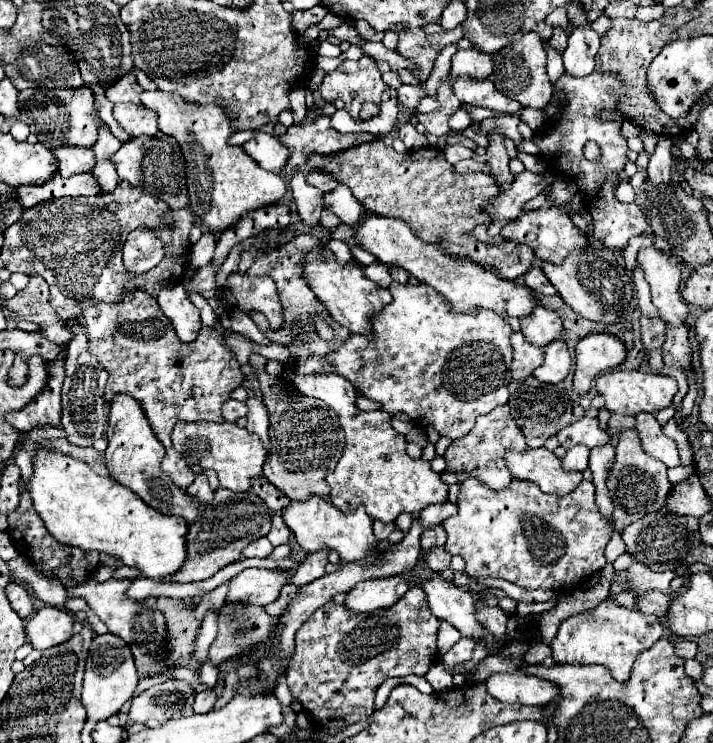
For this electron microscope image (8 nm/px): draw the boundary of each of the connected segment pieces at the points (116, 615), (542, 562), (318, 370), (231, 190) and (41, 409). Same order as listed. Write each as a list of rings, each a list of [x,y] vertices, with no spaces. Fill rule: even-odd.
[[[70,566],[64,568],[56,568],[54,576],[64,584],[68,598],[76,596],[76,598],[84,598],[88,602],[88,606],[100,616],[100,620],[108,626],[108,630],[116,636],[120,636],[132,650],[132,656],[136,660],[136,668],[140,672],[140,676],[158,676],[164,674],[166,666],[164,666],[164,616],[160,612],[156,612],[156,598],[146,598],[146,600],[132,600],[126,596],[128,586],[132,584],[132,580],[120,580],[120,578],[110,578],[106,582],[98,582],[94,578],[88,578],[86,582],[76,582],[70,576]]]
[[[468,478],[460,486],[458,514],[444,522],[448,534],[446,552],[460,554],[466,560],[466,570],[472,578],[502,578],[526,590],[564,590],[586,582],[594,572],[606,566],[604,548],[610,542],[612,530],[598,512],[594,502],[594,484],[580,482],[580,486],[568,496],[550,496],[540,492],[534,482],[512,480],[504,490],[486,488],[480,480]]]
[[[300,234],[296,236],[292,242],[284,244],[282,248],[258,254],[254,264],[248,268],[248,276],[270,276],[276,286],[278,286],[278,296],[280,296],[280,304],[282,304],[282,330],[286,332],[294,332],[296,340],[292,340],[290,344],[286,344],[286,348],[290,350],[290,368],[294,368],[298,374],[332,374],[336,372],[330,364],[324,362],[324,356],[334,352],[336,348],[340,348],[340,344],[346,342],[346,338],[350,336],[350,332],[346,328],[342,328],[340,324],[332,324],[332,316],[326,312],[324,304],[314,296],[314,292],[310,290],[310,286],[304,280],[304,270],[302,270],[302,258],[310,252],[310,248],[322,248],[322,242],[310,234]],[[314,316],[320,316],[324,322],[328,322],[334,330],[334,338],[332,340],[324,340],[318,336],[316,326],[314,326]]]
[[[142,92],[142,104],[158,114],[158,128],[176,138],[186,158],[186,180],[190,210],[212,232],[220,234],[232,228],[246,212],[272,206],[286,194],[282,176],[260,168],[240,146],[228,146],[232,134],[230,116],[216,104],[192,104],[172,92]]]
[[[64,360],[48,362],[50,380],[46,390],[18,412],[8,412],[6,420],[20,432],[30,432],[36,426],[60,428],[60,388],[64,380]]]

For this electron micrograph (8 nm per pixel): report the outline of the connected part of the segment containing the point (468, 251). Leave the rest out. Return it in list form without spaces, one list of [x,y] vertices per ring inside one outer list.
[[[376,138],[336,156],[310,156],[308,164],[314,170],[330,172],[338,182],[346,184],[366,210],[404,220],[424,242],[440,246],[454,258],[470,258],[482,268],[494,268],[508,280],[516,280],[532,268],[534,252],[530,254],[526,244],[508,240],[500,244],[482,244],[472,234],[480,222],[490,222],[490,216],[482,212],[482,204],[498,194],[498,186],[494,178],[484,172],[452,172],[452,164],[446,162],[442,150],[428,146],[416,152],[398,154],[394,148],[386,146],[382,138]]]

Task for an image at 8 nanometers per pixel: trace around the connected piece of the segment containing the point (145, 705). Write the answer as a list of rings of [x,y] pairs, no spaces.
[[[166,680],[164,684],[156,684],[152,688],[148,688],[146,692],[142,692],[140,696],[134,698],[132,702],[132,708],[128,712],[128,718],[134,720],[134,722],[146,722],[150,718],[158,720],[158,722],[166,722],[172,718],[174,712],[182,710],[184,708],[184,702],[194,696],[194,686],[190,682],[184,682],[184,680]]]

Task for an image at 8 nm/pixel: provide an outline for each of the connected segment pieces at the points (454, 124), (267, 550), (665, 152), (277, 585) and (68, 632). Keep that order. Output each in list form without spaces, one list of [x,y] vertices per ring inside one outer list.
[[[458,108],[458,110],[450,116],[450,122],[448,122],[448,126],[450,126],[452,132],[462,132],[462,130],[466,130],[470,124],[472,124],[472,120],[470,120],[470,116],[468,116],[468,112],[466,112],[464,108]]]
[[[260,538],[260,540],[256,540],[254,544],[248,544],[248,546],[244,548],[242,556],[244,556],[244,558],[252,558],[252,556],[256,556],[256,558],[266,558],[266,556],[272,554],[272,550],[274,550],[274,546],[268,542],[268,538]]]
[[[658,136],[656,152],[652,154],[650,164],[648,164],[648,180],[652,180],[654,186],[670,182],[670,176],[672,176],[672,154],[670,154],[670,146],[672,146],[672,138]]]
[[[248,568],[230,580],[226,602],[266,606],[278,598],[286,582],[288,582],[288,572]]]
[[[44,606],[26,620],[26,638],[36,650],[46,650],[72,636],[74,618],[60,608]]]

